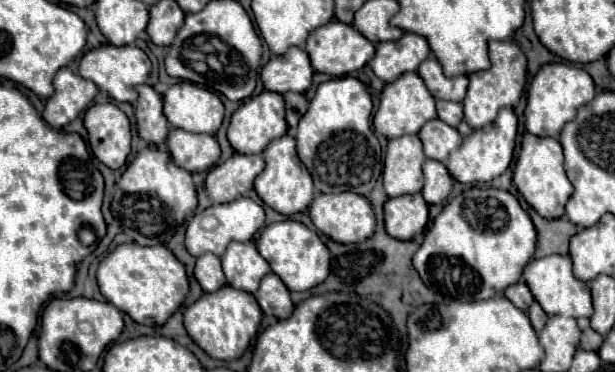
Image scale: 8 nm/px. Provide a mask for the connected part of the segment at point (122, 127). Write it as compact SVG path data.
M96 103L84 115L92 153L108 167L120 169L130 153L130 119L112 103Z

